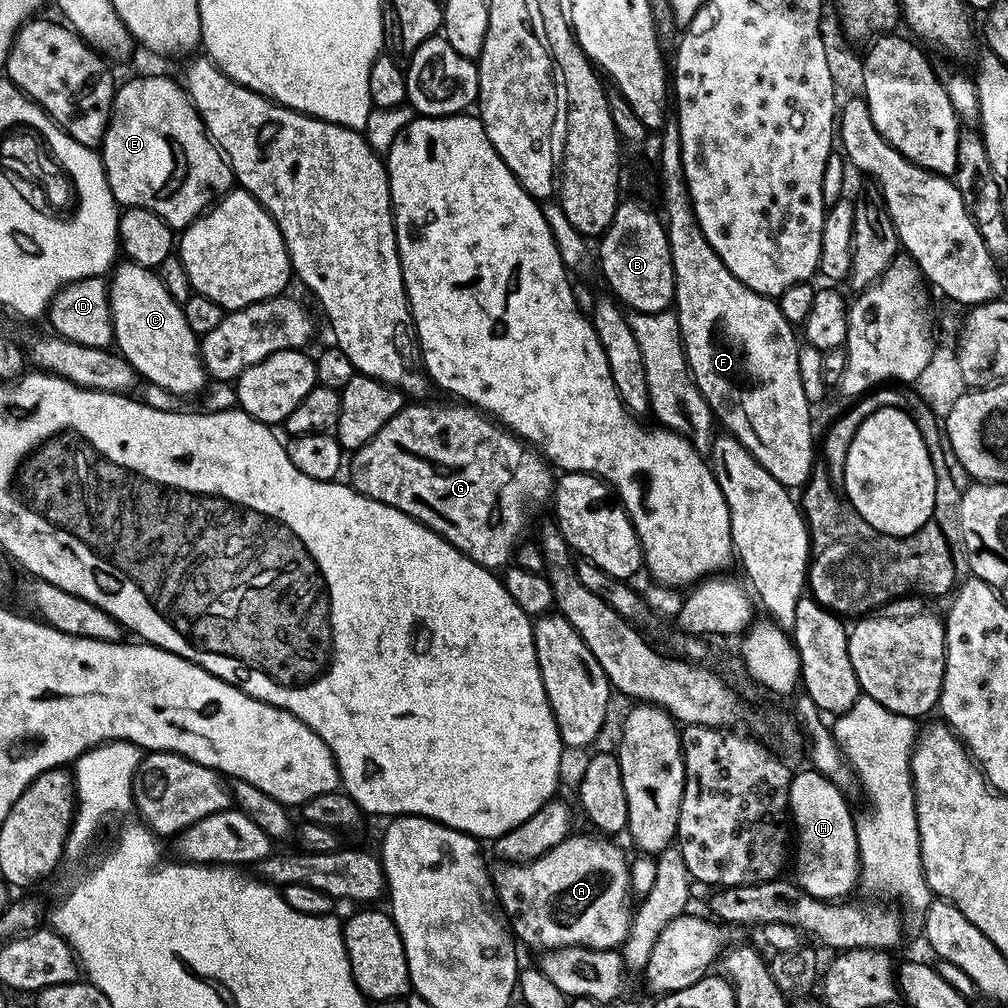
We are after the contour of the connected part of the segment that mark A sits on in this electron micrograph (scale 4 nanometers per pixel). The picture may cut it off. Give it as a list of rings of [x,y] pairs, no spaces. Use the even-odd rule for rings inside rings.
[[[569,834],[554,850],[542,854],[536,860],[530,861],[529,864],[505,864],[499,865],[500,869],[491,873],[492,882],[496,885],[496,899],[506,917],[512,935],[521,945],[529,944],[532,948],[542,948],[541,950],[551,950],[564,947],[584,947],[593,949],[619,949],[628,936],[628,928],[632,923],[633,909],[624,908],[628,904],[628,896],[632,892],[632,875],[628,873],[630,863],[629,857],[624,857],[624,852],[616,844],[607,844],[604,840],[595,840],[592,836],[576,836]]]

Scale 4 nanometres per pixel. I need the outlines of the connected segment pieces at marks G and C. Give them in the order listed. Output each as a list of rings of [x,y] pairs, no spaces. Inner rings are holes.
[[[428,402],[409,403],[398,414],[394,414],[394,418],[390,418],[390,422],[386,422],[386,426],[382,426],[382,430],[378,430],[378,434],[374,434],[374,438],[370,438],[370,442],[366,442],[366,446],[357,448],[351,453],[350,468],[352,464],[352,477],[350,477],[350,483],[363,496],[374,498],[410,518],[414,518],[420,524],[426,525],[431,532],[438,533],[442,539],[449,540],[457,550],[467,554],[475,564],[480,564],[489,570],[503,569],[513,559],[517,545],[521,543],[524,536],[522,535],[524,527],[527,526],[528,519],[532,516],[532,508],[546,503],[547,500],[549,503],[553,499],[553,469],[532,445],[525,444],[520,437],[512,435],[511,432],[505,430],[497,421],[493,420],[491,416],[481,412],[479,408],[473,408],[464,402],[457,403],[457,408],[443,408],[440,404],[424,403]]]
[[[131,262],[117,263],[108,280],[108,301],[112,311],[115,351],[123,356],[141,381],[162,386],[162,390],[172,396],[192,396],[203,390],[206,373],[204,362],[200,359],[200,341],[194,330],[190,330],[182,305],[170,298],[166,286],[162,286],[159,275],[153,269]]]

